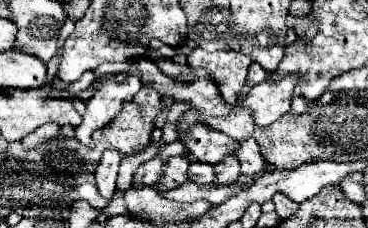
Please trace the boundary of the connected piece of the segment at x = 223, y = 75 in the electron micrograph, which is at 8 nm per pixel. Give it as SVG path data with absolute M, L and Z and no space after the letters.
M201 47L193 49L187 57L191 67L203 67L211 73L211 79L219 85L221 95L227 103L237 103L239 93L243 91L247 69L251 65L249 55L243 55L233 49L207 53Z

